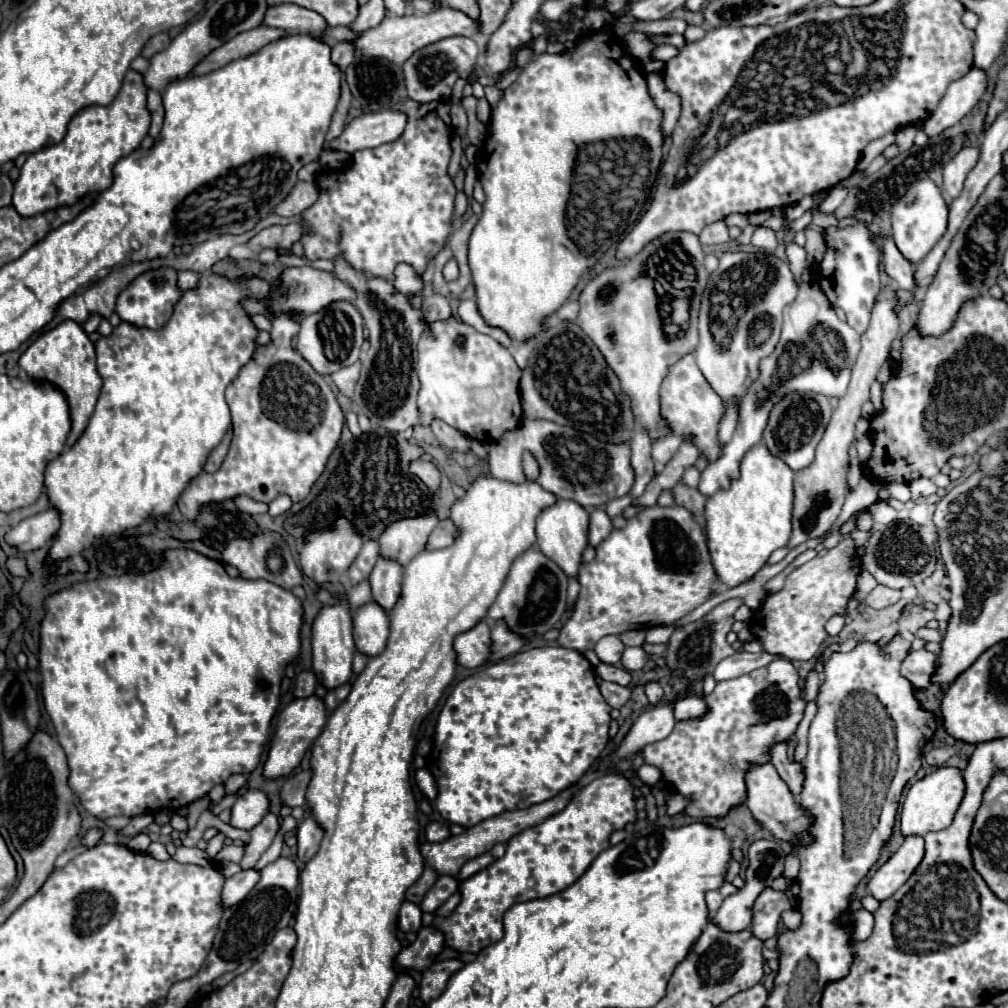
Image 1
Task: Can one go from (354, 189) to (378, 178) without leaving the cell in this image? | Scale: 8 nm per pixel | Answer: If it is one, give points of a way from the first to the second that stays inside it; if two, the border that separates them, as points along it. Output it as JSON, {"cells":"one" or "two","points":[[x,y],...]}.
{"cells":"one","points":[[367,180]]}

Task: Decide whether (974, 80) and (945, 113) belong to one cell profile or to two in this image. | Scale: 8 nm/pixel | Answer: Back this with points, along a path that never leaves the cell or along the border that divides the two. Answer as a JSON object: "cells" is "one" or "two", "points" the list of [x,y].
{"cells":"one","points":[[959,96]]}

